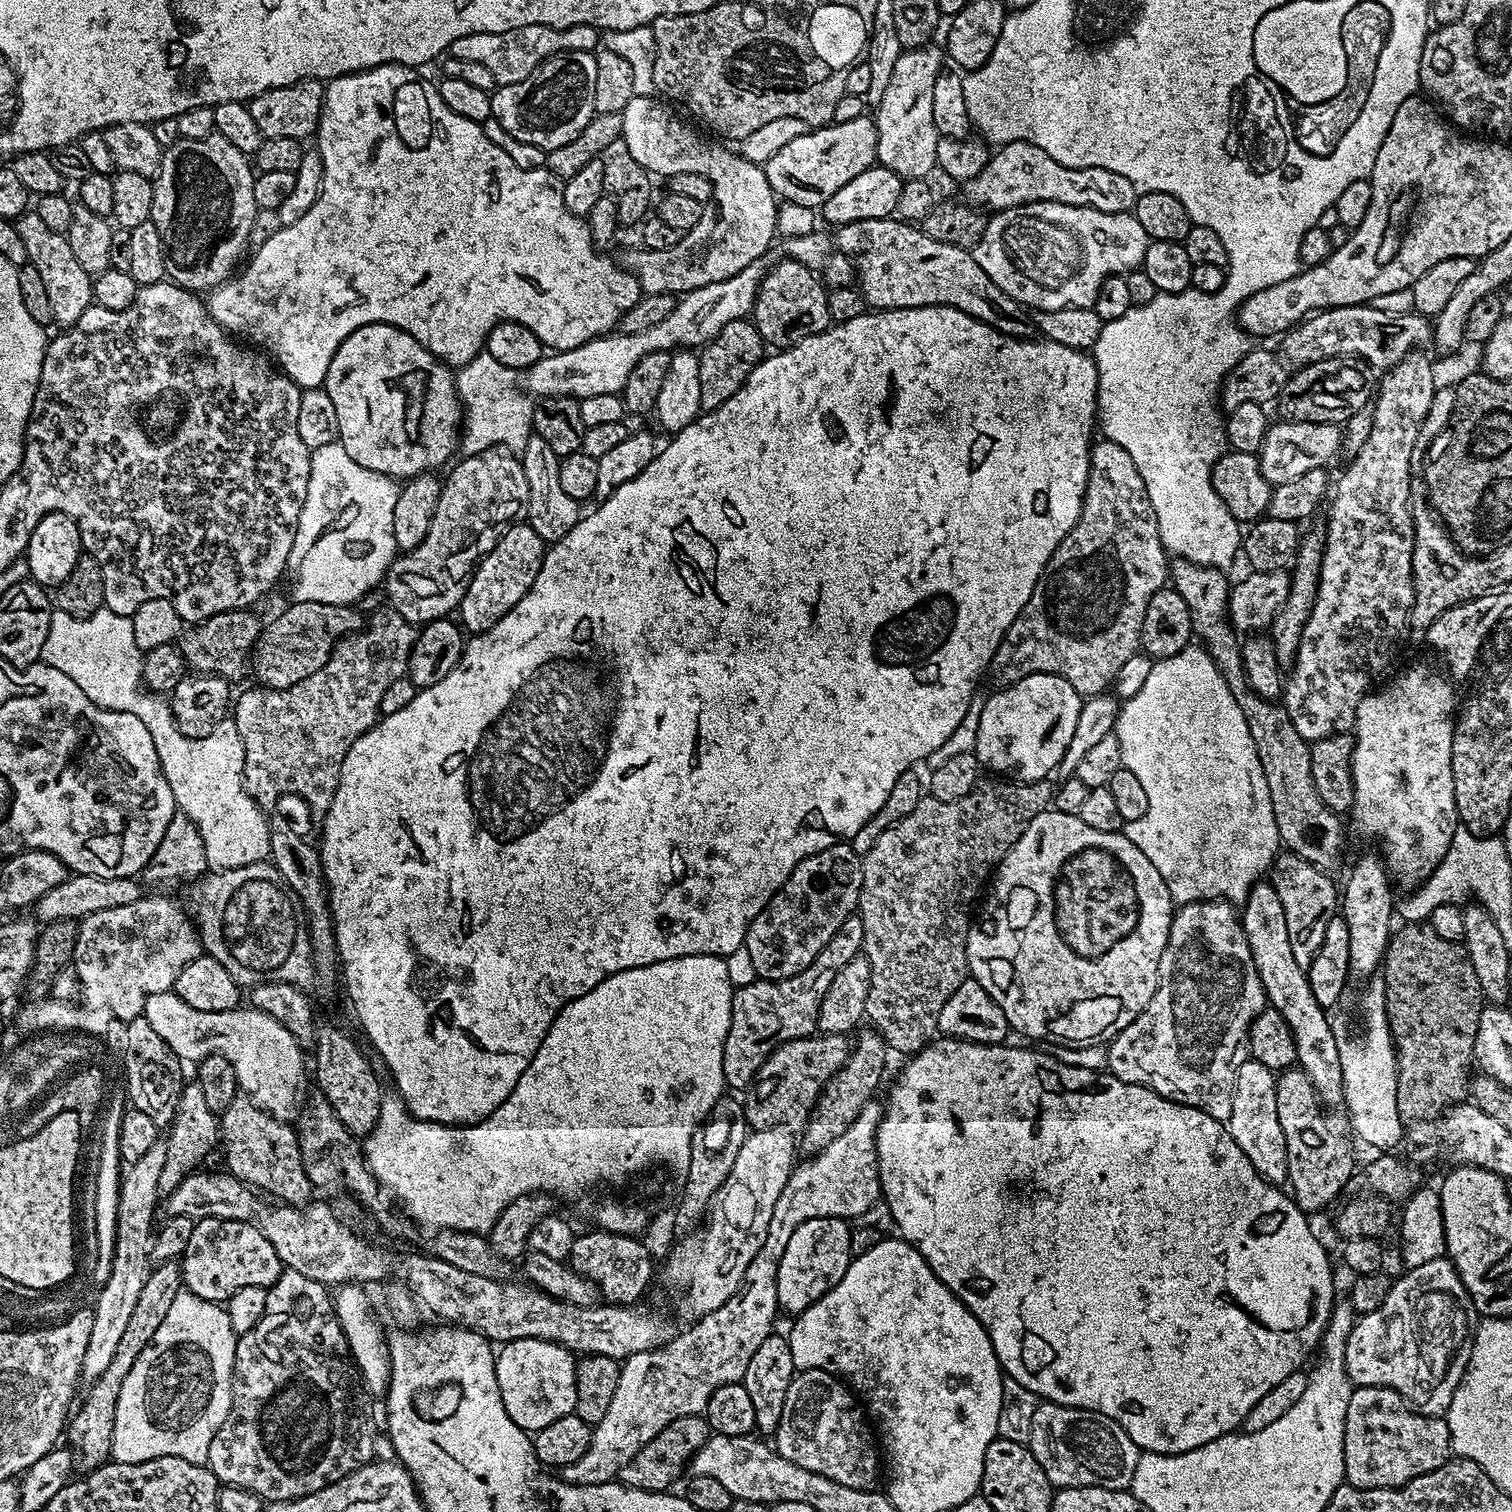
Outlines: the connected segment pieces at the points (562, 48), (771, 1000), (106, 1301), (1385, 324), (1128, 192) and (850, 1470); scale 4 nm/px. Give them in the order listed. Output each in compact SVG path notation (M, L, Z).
M535 24L506 30L502 34L466 34L466 38L458 38L458 42L452 44L450 55L462 58L462 62L479 62L486 66L490 74L494 74L497 85L513 84L530 78L530 74L539 70L550 57L559 56L562 52L592 52L601 40L601 33L590 26L551 28Z
M853 914L838 926L834 938L822 946L822 950L798 974L785 980L761 980L757 978L750 985L737 987L732 994L732 1017L730 1030L726 1034L724 1053L722 1054L722 1070L724 1082L729 1089L747 1089L756 1077L764 1059L787 1040L797 1040L803 1036L811 1036L817 1031L819 1008L830 982L850 962L850 958L861 955L864 947L864 927L859 914Z
M155 1146L148 1149L142 1158L127 1165L128 1173L125 1171L120 1177L120 1197L118 1198L116 1245L113 1250L113 1264L110 1266L109 1277L106 1278L103 1287L99 1289L94 1301L94 1330L90 1330L90 1343L86 1346L86 1355L82 1360L82 1370L80 1371L81 1381L85 1385L90 1385L110 1366L110 1358L114 1358L114 1350L118 1348L118 1341L122 1338L123 1331L126 1330L126 1322L130 1319L130 1313L134 1310L135 1303L138 1302L138 1294L142 1286L146 1286L146 1278L150 1271L150 1249L154 1239L153 1229L148 1229L152 1222L152 1210L158 1206L158 1174L162 1172L162 1162L164 1161L163 1147Z
M1355 304L1326 308L1301 320L1295 328L1283 333L1281 340L1284 341L1278 352L1296 370L1309 368L1314 362L1336 362L1341 358L1351 358L1356 362L1368 360L1369 369L1387 370L1402 362L1402 358L1417 346L1427 345L1432 338L1432 324L1419 314L1386 313L1367 304Z
M1025 140L1005 144L997 152L1000 152L997 156L996 153L989 155L986 167L966 184L967 199L981 209L992 208L993 213L998 213L1005 208L1017 208L1034 202L1058 202L1103 212L1132 212L1136 207L1138 191L1132 180L1122 178L1122 174L1102 170L1099 166L1072 168L1069 164L1054 162L1044 148Z
M821 1368L797 1371L790 1382L790 1390L786 1390L786 1406L782 1406L782 1422L774 1437L774 1447L782 1458L794 1462L794 1466L802 1466L802 1470L822 1474L822 1478L830 1478L830 1482L838 1482L842 1486L871 1489L875 1485L872 1483L876 1480L876 1471L879 1468L881 1471L882 1456L873 1425L870 1420L868 1425L867 1419L869 1417L861 1401L841 1377L823 1372Z

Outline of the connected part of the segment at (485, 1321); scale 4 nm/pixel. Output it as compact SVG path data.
M408 1252L397 1262L396 1272L413 1297L434 1315L442 1316L446 1322L459 1322L500 1346L509 1344L511 1340L534 1338L561 1344L573 1354L605 1356L623 1362L634 1354L663 1348L674 1335L671 1322L660 1312L607 1302L597 1303L591 1308L563 1304L523 1283L512 1284L482 1278L479 1274L466 1274L466 1270L458 1270L458 1266L434 1254L423 1256L420 1252Z

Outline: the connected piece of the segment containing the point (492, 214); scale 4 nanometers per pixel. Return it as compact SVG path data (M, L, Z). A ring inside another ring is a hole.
M381 66L379 68L369 68L364 73L354 72L350 76L340 76L336 80L327 81L324 89L324 112L320 115L320 126L316 129L316 135L314 137L314 143L317 144L315 144L315 147L319 151L320 157L322 158L322 166L324 167L320 197L314 202L314 206L310 206L310 210L306 210L306 214L302 214L302 218L298 218L298 222L281 226L278 234L274 238L270 238L261 248L255 249L255 251L251 253L252 261L250 261L250 256L250 259L247 261L247 264L249 263L248 269L246 269L244 273L241 271L239 274L233 275L232 279L226 281L226 283L220 285L218 288L211 289L211 291L207 293L206 303L208 313L224 327L225 332L235 334L237 337L249 336L249 338L253 340L253 342L251 341L253 345L261 344L261 346L256 346L259 346L261 349L269 348L269 350L264 350L271 353L275 363L279 365L284 375L292 379L301 390L318 388L323 385L324 379L326 378L326 370L330 366L332 356L338 350L338 346L350 333L361 328L363 324L393 324L396 328L400 328L406 334L413 336L423 348L430 350L430 354L436 357L441 364L446 364L453 370L459 370L464 364L471 362L471 360L482 351L485 345L487 345L490 330L494 330L494 326L498 326L503 320L518 322L522 326L534 330L534 334L538 334L538 338L544 343L545 349L565 352L571 348L582 346L587 340L594 340L598 336L611 333L613 329L619 325L624 313L638 303L642 297L640 283L637 282L635 275L633 275L627 267L621 266L621 268L619 268L610 257L604 256L608 254L593 247L591 230L588 226L587 219L582 216L572 216L570 210L566 208L564 185L553 172L549 172L547 167L523 168L522 166L518 166L514 162L514 158L510 158L504 150L501 148L493 148L492 144L484 138L483 131L478 130L477 125L468 123L468 120L461 116L454 116L451 110L444 107L437 93L435 91L428 92L427 86L420 84L419 78L412 76L412 72L413 69L408 66ZM564 264L568 264L568 344L564 344L564 340L560 340L560 336L564 336L564 312L560 312L560 292L564 292L564 288L560 288L560 280L564 280Z

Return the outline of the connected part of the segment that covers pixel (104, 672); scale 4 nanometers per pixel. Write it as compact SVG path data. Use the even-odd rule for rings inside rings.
M103 607L90 618L70 618L70 614L59 610L53 611L50 630L42 646L40 660L62 670L66 678L77 684L78 690L90 698L100 708L109 708L112 712L129 712L134 714L150 730L154 738L154 750L158 750L160 765L166 782L172 791L175 807L192 820L202 836L202 846L208 859L208 868L212 870L234 870L238 866L250 866L267 861L270 856L270 823L265 809L252 800L244 789L244 751L242 738L238 738L235 723L221 722L206 738L186 738L172 722L171 703L163 695L145 689L141 678L142 653L134 642L134 626L131 616L114 614Z

